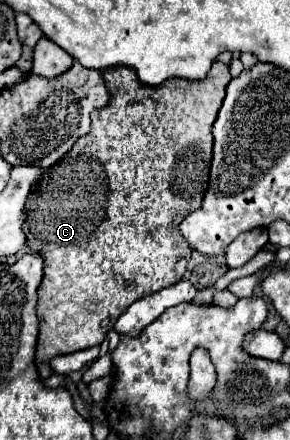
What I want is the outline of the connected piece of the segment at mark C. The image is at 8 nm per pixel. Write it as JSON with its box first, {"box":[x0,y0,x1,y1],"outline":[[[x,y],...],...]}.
{"box":[26,61,230,379],"outline":[[[214,61],[212,69],[208,71],[208,75],[202,81],[186,81],[186,79],[168,79],[158,87],[148,87],[144,83],[138,81],[136,71],[130,67],[112,67],[106,69],[102,73],[104,83],[108,87],[110,93],[110,103],[102,109],[96,109],[92,115],[92,129],[88,135],[80,137],[76,141],[76,145],[70,149],[70,153],[66,153],[66,157],[62,159],[62,163],[58,161],[56,165],[52,165],[50,169],[44,171],[42,179],[34,185],[30,197],[28,197],[28,217],[26,217],[26,237],[28,237],[28,245],[30,249],[38,249],[38,253],[44,259],[44,279],[42,285],[38,289],[38,317],[40,317],[40,337],[38,337],[38,347],[36,347],[36,365],[40,371],[42,379],[48,379],[54,371],[50,361],[58,355],[68,355],[68,353],[76,353],[94,345],[100,345],[106,337],[106,333],[114,327],[116,319],[138,299],[156,293],[168,285],[174,285],[182,279],[182,275],[186,273],[186,265],[188,265],[188,257],[192,253],[190,245],[186,243],[186,239],[180,235],[178,231],[178,223],[190,215],[192,211],[196,211],[202,203],[202,197],[208,189],[208,169],[210,169],[210,159],[212,159],[212,133],[210,127],[218,115],[218,109],[222,105],[224,93],[226,93],[226,85],[230,83],[230,71],[228,65]]]}

